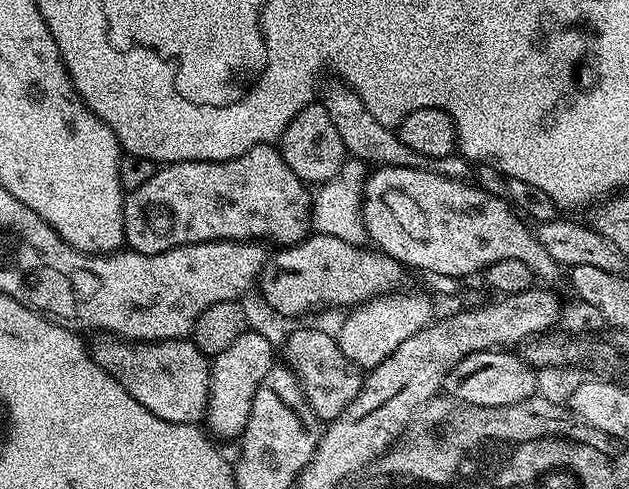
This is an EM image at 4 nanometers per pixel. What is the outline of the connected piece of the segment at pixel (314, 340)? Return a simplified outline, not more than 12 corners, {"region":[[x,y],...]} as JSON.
{"region":[[294,329],[283,363],[310,410],[336,420],[364,376],[331,331]]}

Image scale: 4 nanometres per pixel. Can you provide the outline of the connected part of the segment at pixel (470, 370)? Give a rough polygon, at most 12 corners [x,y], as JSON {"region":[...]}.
{"region":[[512,350],[467,356],[444,380],[453,400],[510,406],[537,395]]}

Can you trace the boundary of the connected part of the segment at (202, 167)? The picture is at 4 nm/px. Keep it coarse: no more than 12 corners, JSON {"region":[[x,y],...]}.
{"region":[[279,147],[157,167],[133,252],[300,244],[313,193]]}

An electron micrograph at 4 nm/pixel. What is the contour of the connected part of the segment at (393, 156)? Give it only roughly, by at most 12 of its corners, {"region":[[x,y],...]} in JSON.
{"region":[[343,82],[322,103],[349,157],[467,181],[459,154],[414,154]]}

